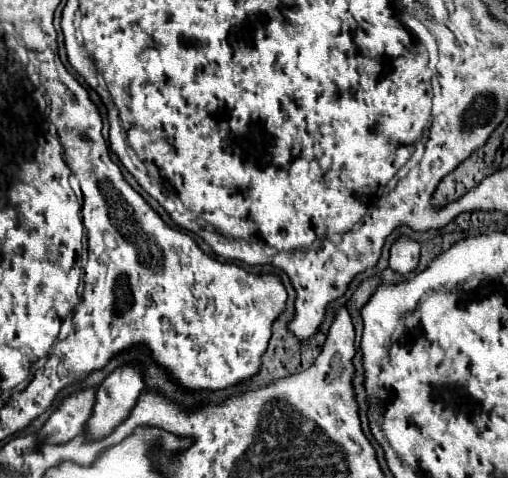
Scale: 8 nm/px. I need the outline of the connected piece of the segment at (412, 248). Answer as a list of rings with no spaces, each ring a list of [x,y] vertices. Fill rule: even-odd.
[[[399,237],[391,247],[391,259],[389,259],[391,269],[403,275],[415,271],[419,263],[419,251],[421,251],[421,245],[415,239]]]

